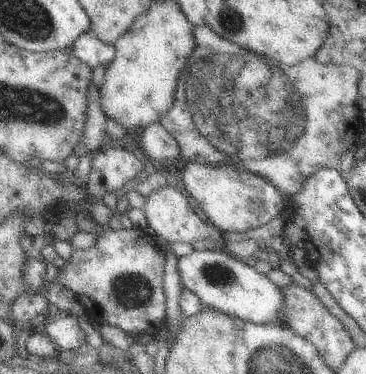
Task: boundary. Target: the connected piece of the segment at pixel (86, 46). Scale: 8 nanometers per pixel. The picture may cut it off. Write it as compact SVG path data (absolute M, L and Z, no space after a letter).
M92 31L82 33L72 48L73 55L91 69L99 66L107 69L115 57L115 45L104 44Z

